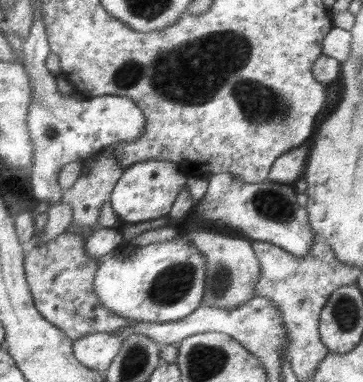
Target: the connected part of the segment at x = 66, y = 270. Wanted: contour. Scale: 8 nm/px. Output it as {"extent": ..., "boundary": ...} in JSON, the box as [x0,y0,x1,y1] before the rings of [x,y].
{"extent":[26,233,137,340],"boundary":[[[75,233],[59,234],[49,242],[29,246],[26,249],[26,281],[35,305],[47,321],[58,326],[73,340],[81,339],[91,333],[119,331],[137,322],[101,304],[93,290],[97,268],[98,261],[85,252],[83,237]]]}

